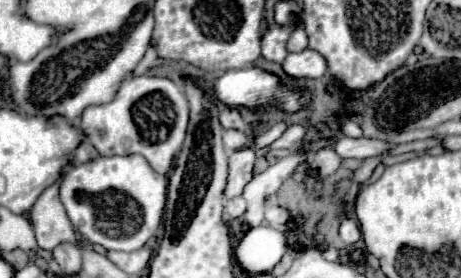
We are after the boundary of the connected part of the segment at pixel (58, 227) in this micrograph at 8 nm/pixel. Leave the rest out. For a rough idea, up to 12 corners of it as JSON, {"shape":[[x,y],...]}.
{"shape":[[59,182],[39,196],[31,226],[41,250],[77,244]]}

